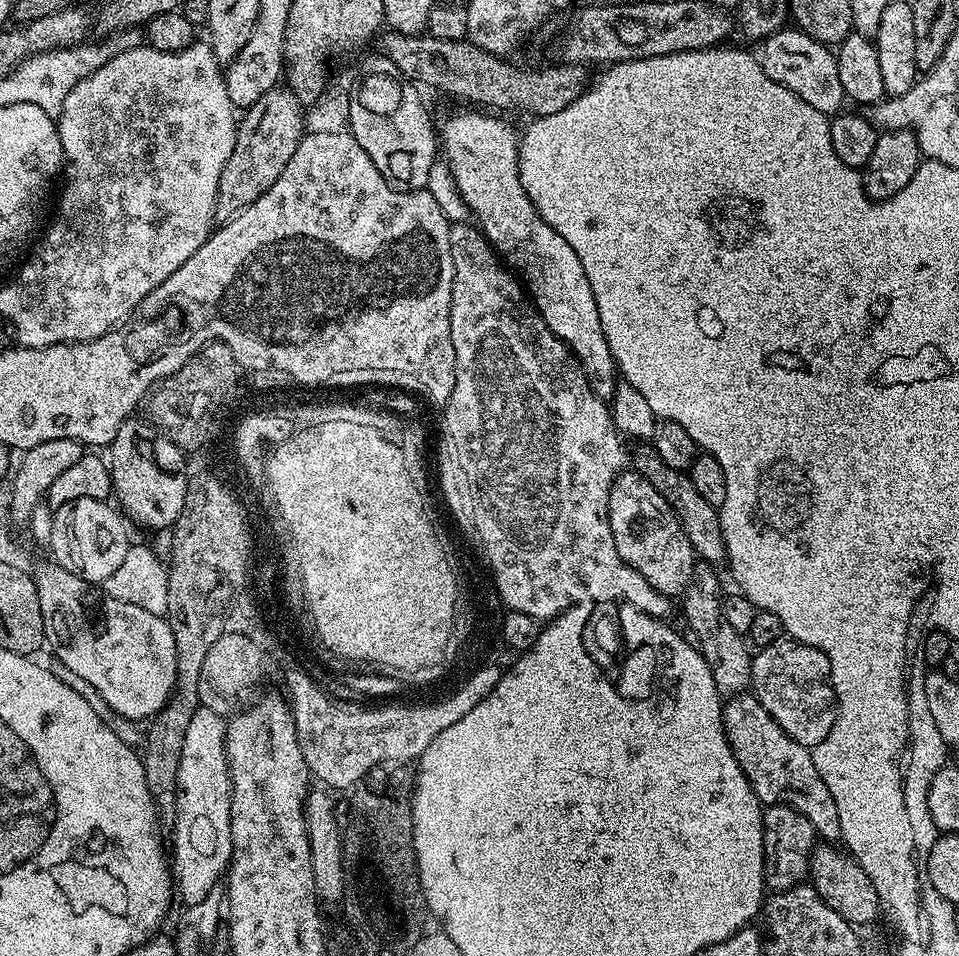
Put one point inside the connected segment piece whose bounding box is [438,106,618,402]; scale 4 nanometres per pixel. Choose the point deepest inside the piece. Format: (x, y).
(481, 151)

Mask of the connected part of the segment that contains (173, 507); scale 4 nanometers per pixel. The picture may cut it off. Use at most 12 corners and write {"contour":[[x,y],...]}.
{"contour":[[147,419],[110,445],[114,500],[168,530],[186,502],[186,453]]}

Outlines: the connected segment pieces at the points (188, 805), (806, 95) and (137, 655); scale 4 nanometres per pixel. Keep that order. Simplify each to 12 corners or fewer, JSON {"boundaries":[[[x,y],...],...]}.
{"boundaries":[[[201,706],[176,786],[175,895],[202,902],[232,862],[225,717]],[[795,26],[763,41],[760,65],[778,86],[839,113],[836,57]],[[55,562],[35,569],[44,638],[115,715],[171,699],[167,619]]]}

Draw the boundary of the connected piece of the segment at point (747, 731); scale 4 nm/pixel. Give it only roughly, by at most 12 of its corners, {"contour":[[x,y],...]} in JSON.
{"contour":[[751,691],[722,707],[761,805],[788,805],[821,841],[838,806],[811,751]]}

